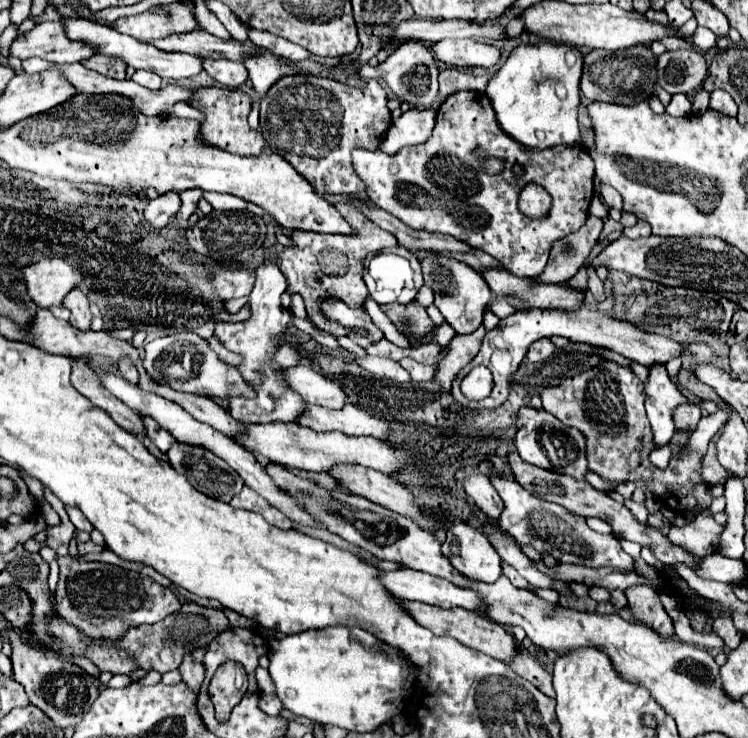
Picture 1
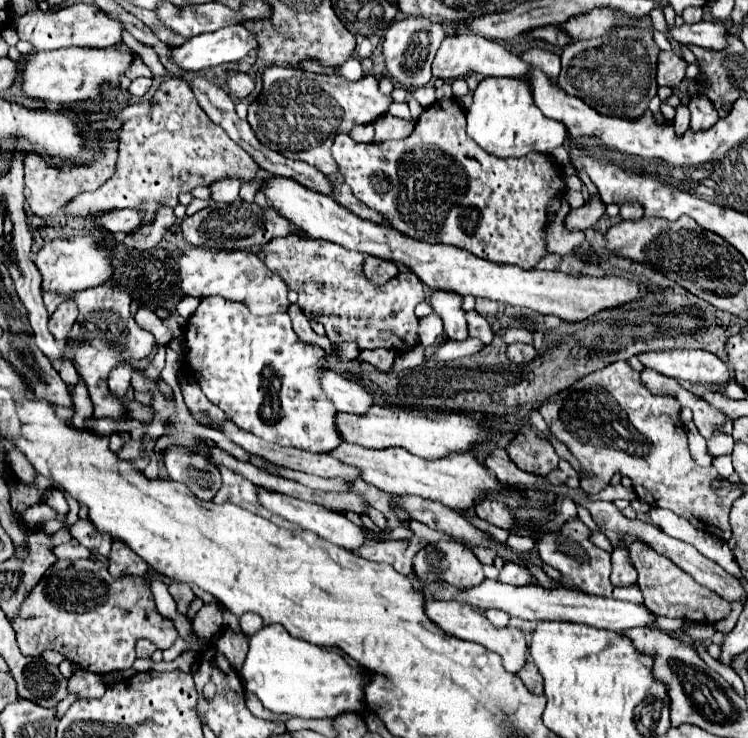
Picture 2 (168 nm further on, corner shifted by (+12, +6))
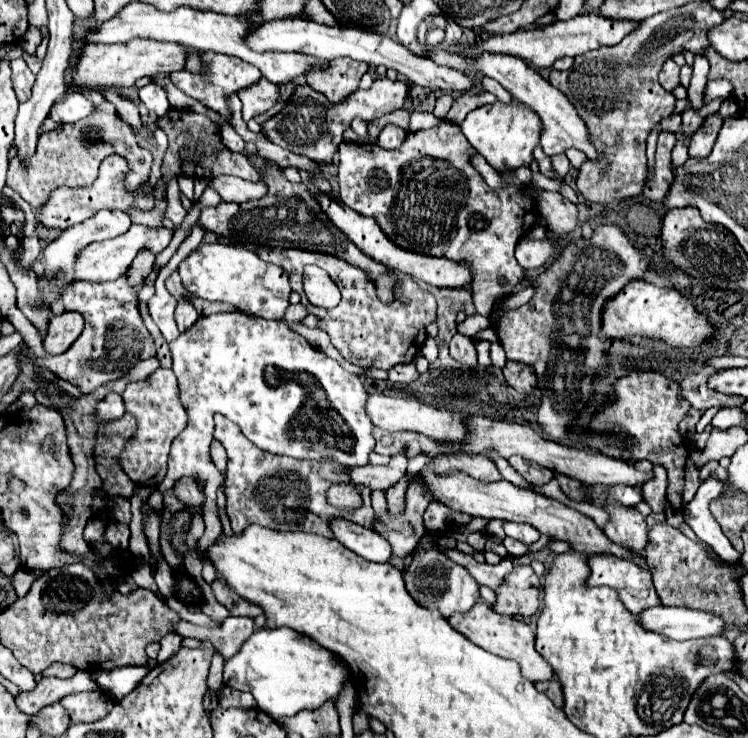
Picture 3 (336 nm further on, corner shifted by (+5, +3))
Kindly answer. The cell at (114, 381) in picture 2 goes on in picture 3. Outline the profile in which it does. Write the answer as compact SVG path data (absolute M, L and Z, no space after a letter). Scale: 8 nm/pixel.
M109 392L99 404L97 404L97 418L103 422L109 420L117 420L125 414L125 404L123 404L123 396L117 392Z

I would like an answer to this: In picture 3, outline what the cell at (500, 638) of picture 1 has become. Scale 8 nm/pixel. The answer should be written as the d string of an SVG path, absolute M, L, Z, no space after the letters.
M479 602L465 614L451 614L449 624L457 632L461 632L465 638L469 638L473 644L477 644L479 648L483 648L483 650L487 650L491 654L497 654L501 658L515 660L521 666L521 676L525 680L541 682L541 680L551 680L553 678L551 666L535 650L535 632L529 628L527 622L511 618L511 616L497 614L497 612L493 612L491 606L487 606L485 602Z

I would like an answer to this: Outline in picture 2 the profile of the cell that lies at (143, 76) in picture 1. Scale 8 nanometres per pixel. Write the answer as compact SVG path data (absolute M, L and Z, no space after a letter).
M138 77L138 79L134 79L134 81L132 81L132 85L130 85L130 93L132 93L132 95L142 97L142 95L146 95L146 93L148 93L150 85L152 85L152 79Z

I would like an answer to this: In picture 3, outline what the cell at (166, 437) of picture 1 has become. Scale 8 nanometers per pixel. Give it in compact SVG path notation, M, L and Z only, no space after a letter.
M123 274L119 280L113 282L97 282L89 284L77 280L63 290L63 304L65 310L81 312L85 318L83 334L73 342L73 346L63 352L61 356L39 358L37 362L49 368L59 378L79 386L85 394L95 392L99 386L111 382L111 378L125 376L133 364L139 360L155 356L153 336L145 328L141 314L139 314L139 292L143 284L129 284L129 276Z

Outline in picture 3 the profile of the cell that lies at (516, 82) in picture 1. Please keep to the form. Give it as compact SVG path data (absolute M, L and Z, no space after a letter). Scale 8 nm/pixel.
M517 100L509 106L503 102L495 102L493 106L481 106L467 114L461 122L461 130L473 148L495 168L495 170L517 170L521 166L529 166L533 160L533 150L541 138L541 118L535 112Z

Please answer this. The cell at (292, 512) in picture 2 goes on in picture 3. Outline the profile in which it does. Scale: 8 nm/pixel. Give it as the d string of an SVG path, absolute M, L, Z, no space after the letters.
M331 518L331 532L345 548L359 554L369 562L387 562L391 556L391 546L377 532L363 528L347 518Z

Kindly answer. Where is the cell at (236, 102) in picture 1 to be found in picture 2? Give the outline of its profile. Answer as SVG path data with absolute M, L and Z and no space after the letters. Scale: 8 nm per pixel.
M178 77L166 79L156 89L150 103L152 103L150 115L128 119L124 123L124 127L118 131L120 147L118 147L116 173L104 185L100 185L100 189L96 189L92 193L80 193L72 201L68 201L68 205L64 207L66 217L90 217L90 215L96 215L102 211L112 211L112 209L140 209L144 213L144 221L128 233L128 235L134 235L140 231L142 225L150 225L154 221L158 207L162 207L162 205L176 207L178 193L182 193L182 191L192 191L198 185L212 185L214 181L222 181L228 177L240 177L242 181L250 181L256 177L256 173L258 173L256 161L238 143L234 143L220 125L216 125L214 121L208 119L208 115L198 105L188 83L184 83Z

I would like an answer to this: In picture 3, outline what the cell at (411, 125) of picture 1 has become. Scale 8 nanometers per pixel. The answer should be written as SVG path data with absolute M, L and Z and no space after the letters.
M387 124L387 126L381 130L377 144L379 144L381 148L393 150L393 148L399 148L399 146L405 142L405 138L407 138L407 130L403 130L403 128L395 126L395 124Z

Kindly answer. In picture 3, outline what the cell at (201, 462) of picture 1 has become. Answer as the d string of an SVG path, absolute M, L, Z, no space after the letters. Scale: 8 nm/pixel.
M179 478L179 480L175 482L175 486L173 486L173 494L175 494L183 504L187 504L187 506L191 504L193 508L199 508L199 506L203 504L203 500L205 500L199 482L193 480L193 478Z

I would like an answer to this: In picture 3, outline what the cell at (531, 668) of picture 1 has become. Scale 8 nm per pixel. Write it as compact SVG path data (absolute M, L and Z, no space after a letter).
M551 678L551 680L547 680L547 682L537 682L535 684L535 688L539 690L539 692L543 692L543 694L547 694L551 700L553 700L553 704L555 706L563 706L563 692L559 692L559 682L555 680L555 678Z

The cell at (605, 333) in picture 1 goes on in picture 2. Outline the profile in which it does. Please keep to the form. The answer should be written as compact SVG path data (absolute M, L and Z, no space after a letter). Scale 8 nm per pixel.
M676 349L676 351L654 351L638 355L638 359L668 377L686 379L692 383L726 383L728 367L722 359L700 349Z

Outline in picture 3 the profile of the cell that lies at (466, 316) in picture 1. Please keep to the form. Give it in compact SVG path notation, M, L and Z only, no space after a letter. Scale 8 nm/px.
M455 334L453 340L449 342L449 352L451 356L461 362L463 366L469 366L469 368L475 368L477 366L477 350L475 350L475 342L469 338L469 336L463 336L463 334Z

